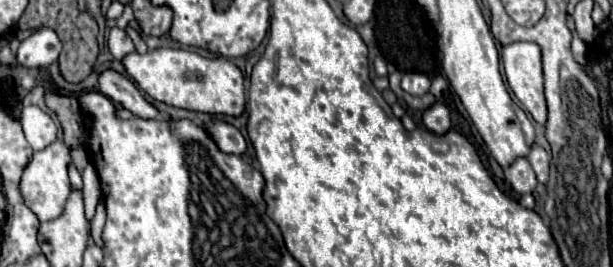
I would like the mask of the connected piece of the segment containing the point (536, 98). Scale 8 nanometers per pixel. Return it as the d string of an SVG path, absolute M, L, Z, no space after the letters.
M525 41L507 45L503 47L503 67L507 83L515 97L523 103L523 107L539 125L545 125L547 101L543 93L541 49L535 43Z

